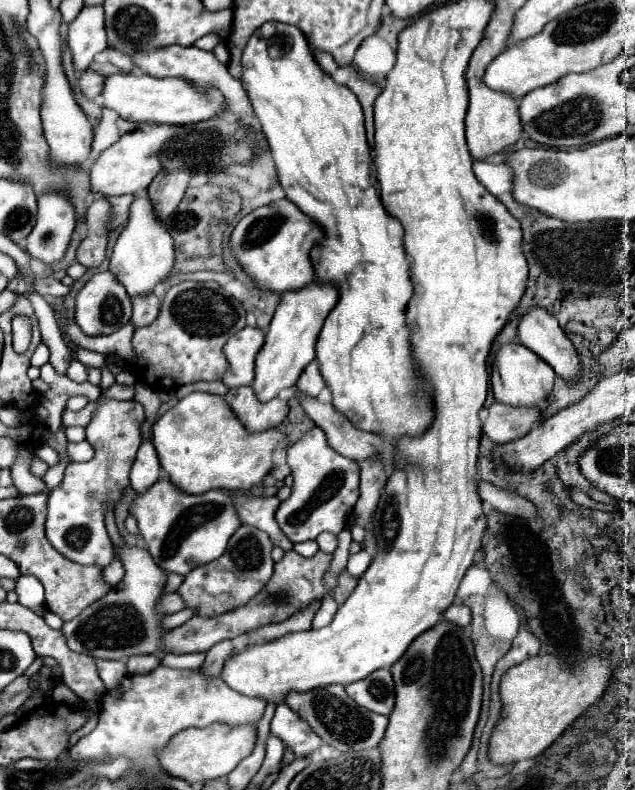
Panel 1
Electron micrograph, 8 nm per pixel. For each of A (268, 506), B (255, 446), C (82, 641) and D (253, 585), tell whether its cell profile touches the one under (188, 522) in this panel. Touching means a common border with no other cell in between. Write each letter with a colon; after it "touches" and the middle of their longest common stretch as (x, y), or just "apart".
A: touches (237, 511)
B: touches (197, 494)
C: touches (153, 559)
D: touches (215, 559)

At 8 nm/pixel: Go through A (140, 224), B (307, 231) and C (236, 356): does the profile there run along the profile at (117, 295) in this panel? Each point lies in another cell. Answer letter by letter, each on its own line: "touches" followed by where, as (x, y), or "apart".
A: touches (119, 282)
B: apart
C: apart

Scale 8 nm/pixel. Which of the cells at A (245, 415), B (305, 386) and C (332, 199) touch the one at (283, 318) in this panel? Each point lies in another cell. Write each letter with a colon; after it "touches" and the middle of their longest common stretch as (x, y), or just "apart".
A: touches (259, 399)
B: touches (301, 373)
C: touches (326, 314)

